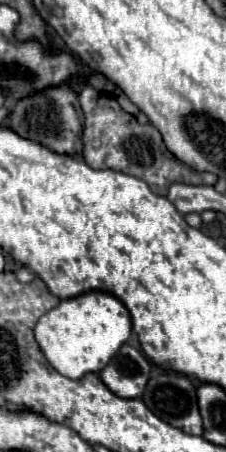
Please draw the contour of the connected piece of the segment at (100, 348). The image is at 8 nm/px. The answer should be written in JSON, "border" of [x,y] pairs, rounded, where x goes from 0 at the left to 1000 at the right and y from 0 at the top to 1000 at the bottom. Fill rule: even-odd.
{"border":[[[385,644],[385,648],[358,648],[314,662],[270,662],[261,675],[235,679],[226,688],[190,692],[155,719],[155,750],[164,750],[199,794],[217,799],[217,808],[243,821],[261,821],[270,830],[288,830],[305,838],[350,838],[376,825],[438,825],[482,803],[482,794],[527,777],[544,754],[571,750],[571,741],[580,741],[580,697],[571,697],[562,679],[544,675],[535,662],[518,662],[509,653],[465,648],[465,644]]]}

